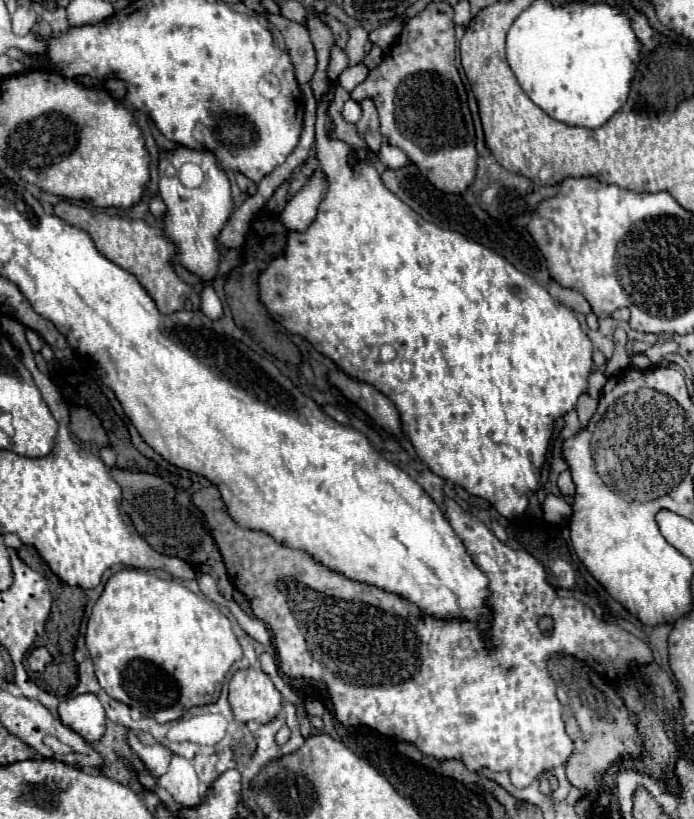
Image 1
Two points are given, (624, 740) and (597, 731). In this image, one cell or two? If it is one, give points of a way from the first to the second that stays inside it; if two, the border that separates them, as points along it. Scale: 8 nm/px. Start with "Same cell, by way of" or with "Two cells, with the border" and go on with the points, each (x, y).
Same cell, by way of (624, 739), (606, 727)

